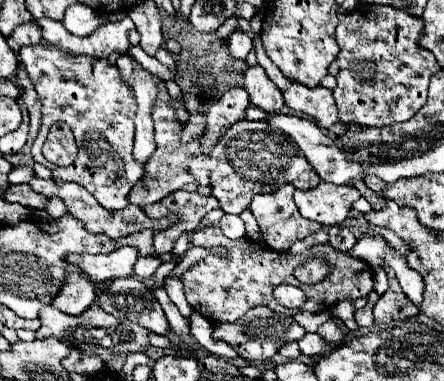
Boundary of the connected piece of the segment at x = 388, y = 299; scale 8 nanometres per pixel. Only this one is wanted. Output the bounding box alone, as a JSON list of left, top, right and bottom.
[374,267,418,323]

